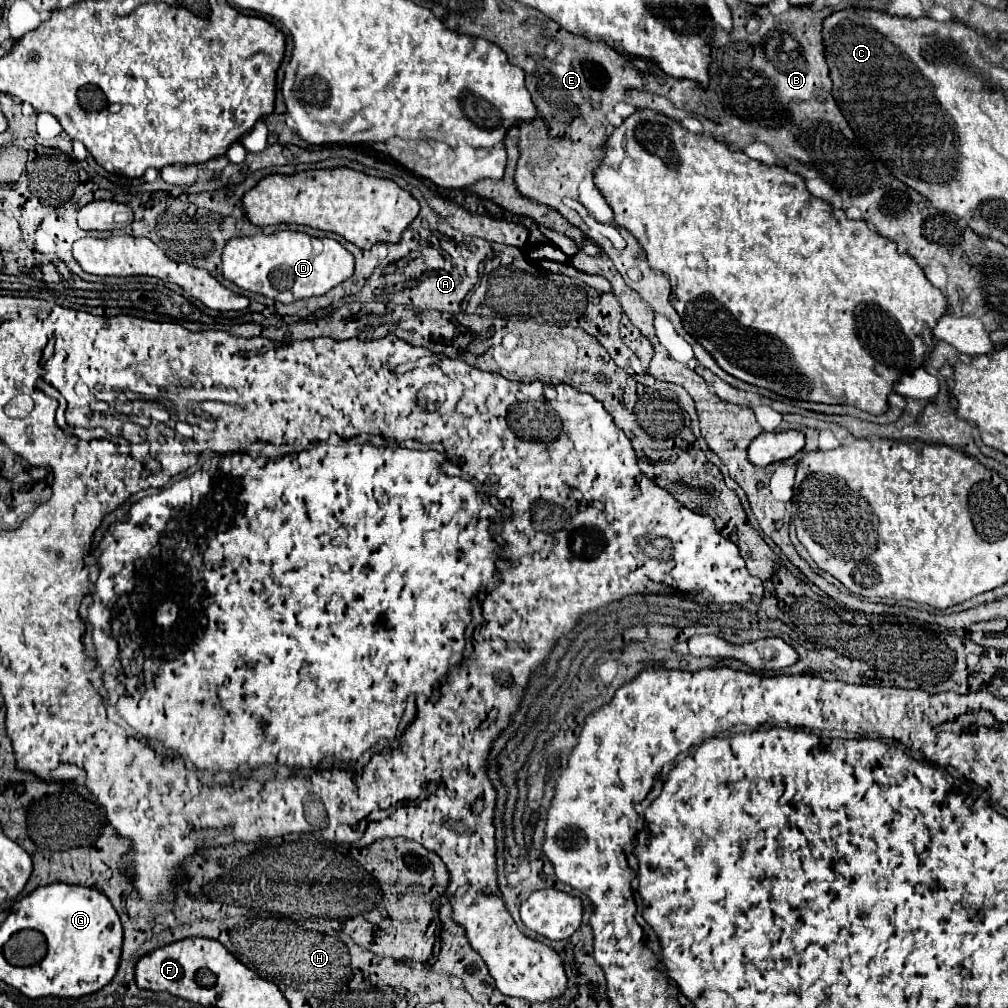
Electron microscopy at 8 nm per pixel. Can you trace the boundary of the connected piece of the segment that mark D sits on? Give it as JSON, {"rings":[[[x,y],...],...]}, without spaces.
{"rings":[[[303,231],[235,237],[223,249],[223,275],[241,289],[261,293],[281,303],[323,295],[353,275],[353,255],[335,239],[311,237]]]}

